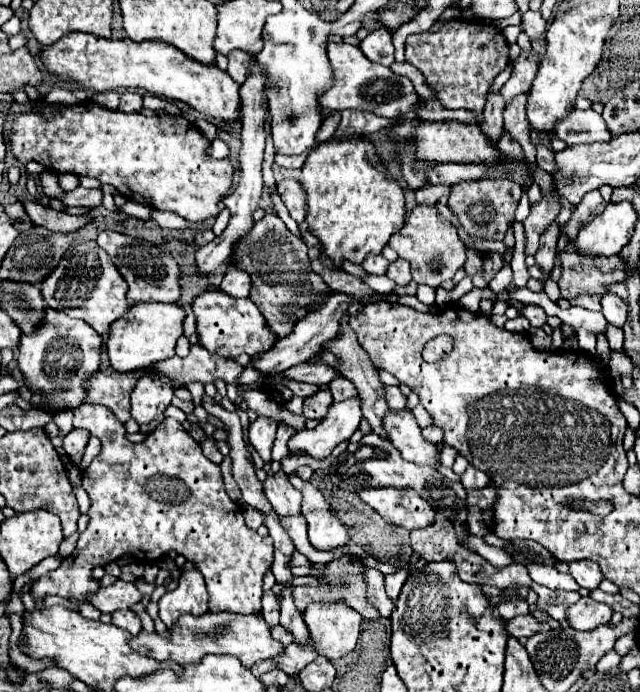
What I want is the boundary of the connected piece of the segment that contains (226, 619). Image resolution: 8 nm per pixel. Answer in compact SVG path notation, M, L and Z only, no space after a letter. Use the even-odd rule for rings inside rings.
M208 611L200 617L194 615L182 615L182 619L174 625L172 629L172 639L166 641L162 639L158 633L140 633L136 637L132 637L130 645L134 649L138 649L138 645L144 645L150 649L150 657L158 659L158 661L174 661L180 665L186 663L196 663L202 661L202 657L206 657L208 653L228 653L228 655L236 655L244 667L252 667L256 661L262 659L274 659L278 655L284 653L284 645L280 641L276 641L270 633L270 625L264 621L262 615L240 615L240 613L230 613L230 611L222 611L222 613L214 613Z

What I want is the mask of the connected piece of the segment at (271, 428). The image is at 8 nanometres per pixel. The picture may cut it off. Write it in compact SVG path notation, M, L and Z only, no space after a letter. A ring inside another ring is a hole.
M258 417L250 423L250 443L258 451L258 455L264 459L264 463L272 461L272 445L276 439L276 421L270 421L270 417Z

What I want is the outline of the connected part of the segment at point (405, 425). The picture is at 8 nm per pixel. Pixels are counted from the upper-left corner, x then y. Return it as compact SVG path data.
M392 411L382 419L382 425L386 429L388 439L402 453L406 461L412 461L418 465L430 465L430 467L436 465L436 457L438 457L436 445L422 439L420 427L412 411L406 411L406 413Z

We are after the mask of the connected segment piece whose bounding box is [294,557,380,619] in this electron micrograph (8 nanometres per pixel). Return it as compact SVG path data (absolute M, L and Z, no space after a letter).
M350 557L328 563L320 587L294 587L294 601L304 611L312 601L346 601L364 619L378 619L380 613L366 601L366 585L360 577L362 565L350 563Z

